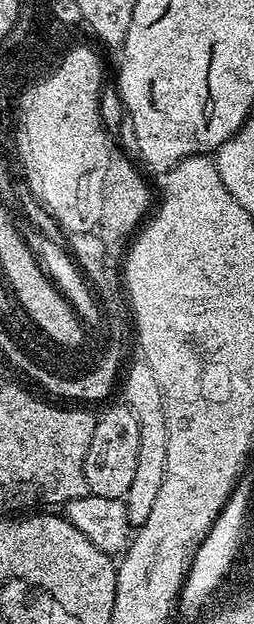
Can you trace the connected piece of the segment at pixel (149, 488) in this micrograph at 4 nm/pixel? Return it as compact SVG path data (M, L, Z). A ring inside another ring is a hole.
M144 360L124 371L125 398L124 405L135 412L135 420L139 420L139 464L135 464L135 480L131 480L131 488L127 495L129 521L134 527L142 526L151 516L151 507L155 505L155 496L159 496L159 486L163 484L163 472L167 464L167 420L163 416L163 392L159 392L159 380L155 380L155 372Z

